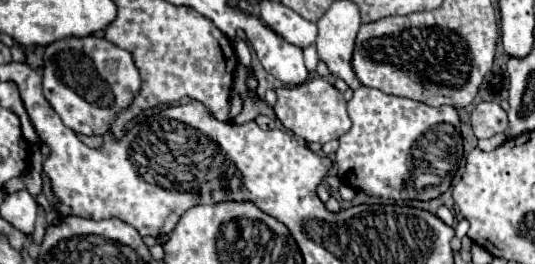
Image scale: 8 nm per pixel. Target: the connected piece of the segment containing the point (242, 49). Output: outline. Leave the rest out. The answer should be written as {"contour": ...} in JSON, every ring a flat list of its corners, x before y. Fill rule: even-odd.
{"contour":[[236,37,235,38,235,51,239,61,248,67,251,65,251,49,246,41]]}

